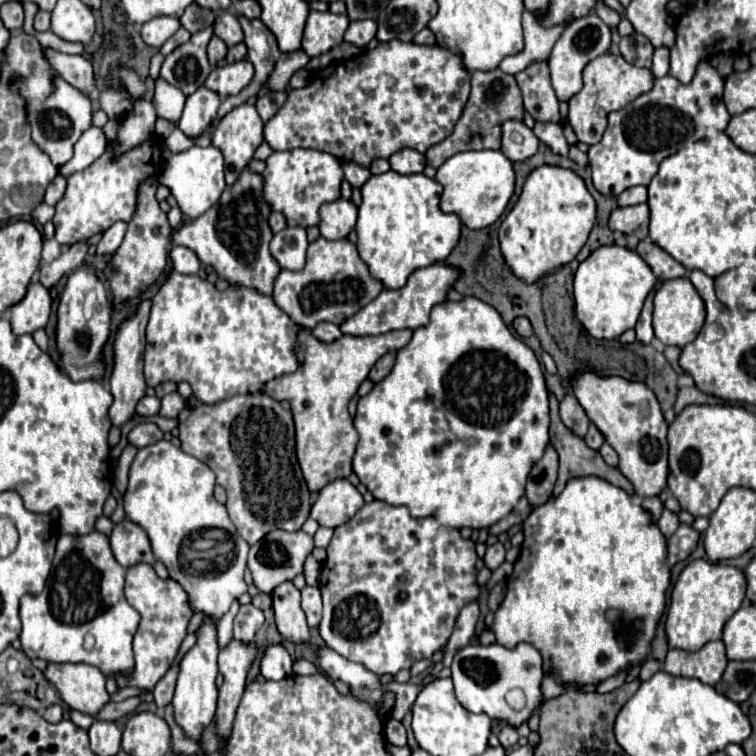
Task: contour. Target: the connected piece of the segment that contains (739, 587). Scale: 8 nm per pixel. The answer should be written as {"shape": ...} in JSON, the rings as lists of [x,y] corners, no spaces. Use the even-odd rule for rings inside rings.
{"shape":[[[703,559],[691,561],[679,575],[671,593],[671,605],[665,621],[669,647],[699,651],[705,643],[721,639],[723,625],[741,607],[745,589],[747,589],[747,581],[743,569],[721,565],[721,563],[709,563]]]}

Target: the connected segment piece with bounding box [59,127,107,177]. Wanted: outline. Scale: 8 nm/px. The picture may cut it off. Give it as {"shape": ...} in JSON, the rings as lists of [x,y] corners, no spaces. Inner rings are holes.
{"shape":[[[89,127],[79,141],[75,143],[75,153],[73,159],[65,165],[59,167],[59,173],[63,173],[63,177],[69,177],[77,171],[87,169],[95,159],[99,159],[99,155],[103,155],[103,151],[107,149],[107,139],[103,135],[103,129],[99,127]]]}

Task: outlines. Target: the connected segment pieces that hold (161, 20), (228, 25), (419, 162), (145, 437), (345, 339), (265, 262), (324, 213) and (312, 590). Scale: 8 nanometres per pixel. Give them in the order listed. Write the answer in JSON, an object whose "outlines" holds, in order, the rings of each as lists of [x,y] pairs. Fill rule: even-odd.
{"outlines":[[[[161,15],[161,17],[155,17],[151,21],[147,21],[141,29],[141,37],[147,45],[151,47],[161,47],[171,35],[175,35],[175,31],[181,27],[179,19],[177,17],[167,17],[167,15]]],[[[223,11],[215,19],[215,35],[221,37],[227,47],[233,47],[243,41],[243,29],[241,29],[239,19],[233,11]]],[[[401,149],[389,157],[391,169],[403,175],[409,173],[423,173],[425,167],[425,155],[415,151],[415,149]]],[[[141,421],[141,423],[137,423],[137,425],[129,431],[129,435],[127,435],[127,441],[129,441],[131,445],[135,445],[137,449],[147,447],[147,445],[151,445],[151,443],[157,443],[157,441],[161,441],[161,439],[163,439],[163,431],[161,431],[153,421]]],[[[307,329],[299,333],[299,369],[291,375],[273,379],[263,387],[273,399],[291,401],[291,413],[295,419],[296,455],[309,493],[321,491],[327,483],[351,475],[351,459],[357,447],[357,431],[347,411],[349,399],[357,393],[363,379],[367,379],[371,367],[387,351],[399,351],[411,339],[411,329],[389,331],[377,337],[353,337],[343,335],[335,343],[321,343]]],[[[247,165],[239,179],[221,193],[221,199],[211,209],[175,229],[171,243],[193,249],[199,261],[203,265],[211,265],[221,279],[255,287],[259,293],[271,295],[275,275],[281,271],[281,267],[269,253],[269,241],[273,237],[269,215],[271,205],[263,197],[263,175],[253,173]]],[[[335,199],[319,209],[319,231],[325,239],[343,239],[355,227],[357,207],[349,199]]],[[[303,587],[301,589],[301,609],[307,615],[309,627],[317,627],[321,621],[321,593],[319,587]]]]}

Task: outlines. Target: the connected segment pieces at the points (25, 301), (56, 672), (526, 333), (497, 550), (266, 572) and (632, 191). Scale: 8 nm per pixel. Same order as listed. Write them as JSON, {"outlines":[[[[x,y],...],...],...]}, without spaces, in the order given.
{"outlines":[[[[35,283],[27,289],[25,297],[9,309],[11,329],[15,335],[25,335],[25,333],[31,335],[47,325],[49,313],[51,313],[49,291],[41,283]]],[[[51,663],[45,669],[45,677],[75,711],[97,715],[109,703],[109,693],[105,689],[107,677],[97,667],[87,667],[83,663]]],[[[527,317],[515,319],[515,321],[513,321],[513,327],[515,327],[515,331],[517,331],[521,337],[531,337],[531,335],[533,335],[533,327],[531,327],[531,323],[529,323]]],[[[495,543],[495,545],[487,547],[483,561],[485,561],[485,565],[489,569],[497,569],[505,561],[505,549],[503,549],[503,545],[501,543]]],[[[275,529],[275,531],[267,533],[261,541],[251,545],[251,551],[249,551],[247,567],[253,575],[253,585],[261,593],[271,593],[277,585],[295,579],[303,571],[303,563],[305,563],[307,555],[313,551],[313,547],[315,547],[313,537],[301,529],[293,531],[293,533],[283,531],[283,529]]],[[[629,187],[617,197],[619,207],[629,207],[629,205],[639,205],[647,201],[647,187]]]]}

